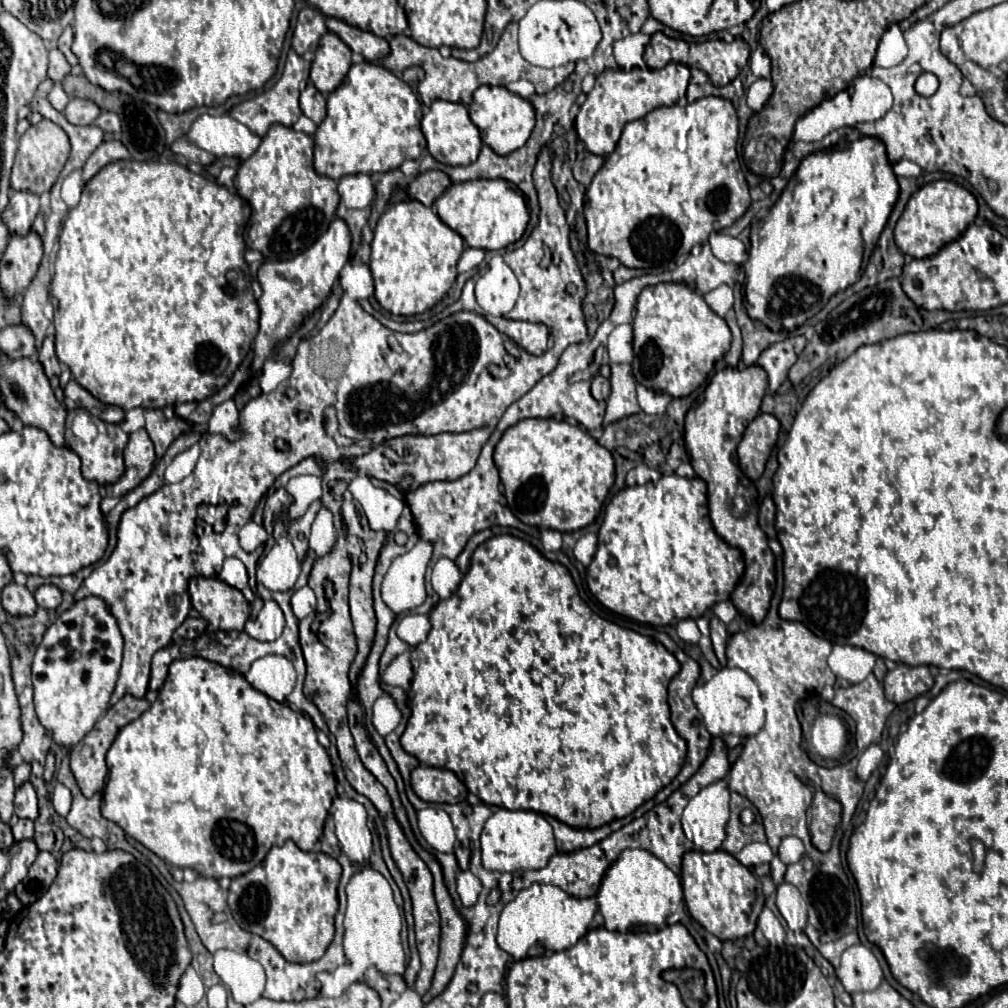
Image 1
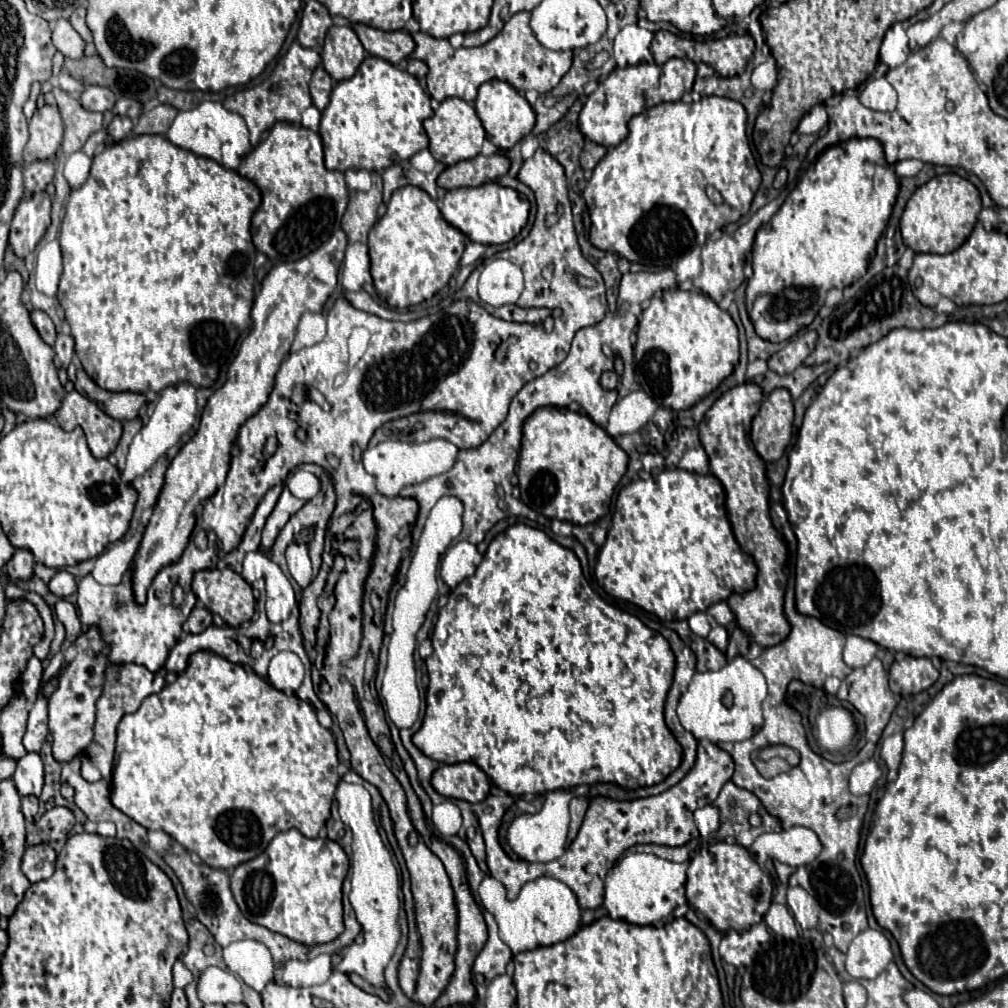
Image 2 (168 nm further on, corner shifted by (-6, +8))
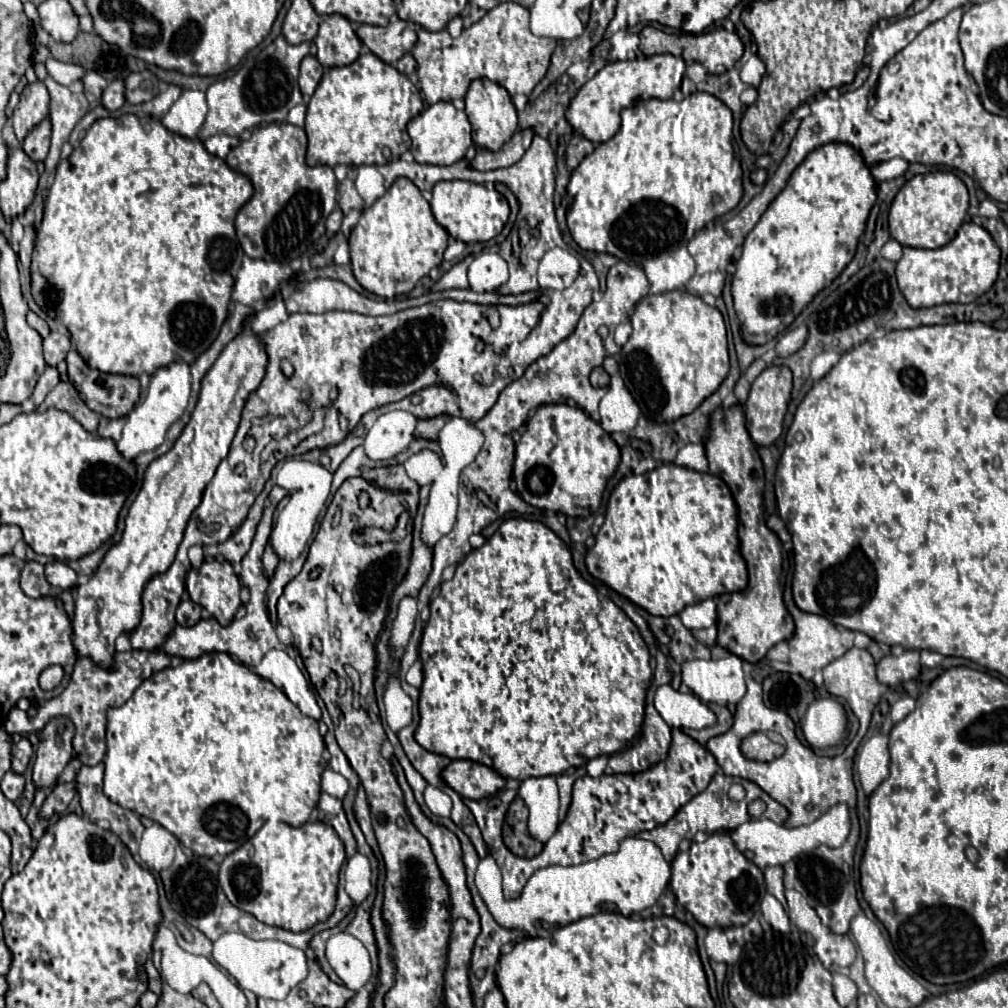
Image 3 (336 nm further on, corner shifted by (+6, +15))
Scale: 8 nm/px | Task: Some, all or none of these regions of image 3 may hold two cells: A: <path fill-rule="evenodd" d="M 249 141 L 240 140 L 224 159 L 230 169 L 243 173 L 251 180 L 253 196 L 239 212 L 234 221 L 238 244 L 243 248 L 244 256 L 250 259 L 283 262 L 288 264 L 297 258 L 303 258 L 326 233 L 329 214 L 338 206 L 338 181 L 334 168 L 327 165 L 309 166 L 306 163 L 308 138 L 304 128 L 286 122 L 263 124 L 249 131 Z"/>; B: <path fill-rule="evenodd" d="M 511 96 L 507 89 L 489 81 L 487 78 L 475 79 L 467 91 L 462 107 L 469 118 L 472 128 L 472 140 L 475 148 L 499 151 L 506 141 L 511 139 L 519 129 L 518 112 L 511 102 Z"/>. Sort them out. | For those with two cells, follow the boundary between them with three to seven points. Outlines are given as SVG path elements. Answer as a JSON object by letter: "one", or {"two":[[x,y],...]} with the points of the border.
{"A":"one","B":"one"}

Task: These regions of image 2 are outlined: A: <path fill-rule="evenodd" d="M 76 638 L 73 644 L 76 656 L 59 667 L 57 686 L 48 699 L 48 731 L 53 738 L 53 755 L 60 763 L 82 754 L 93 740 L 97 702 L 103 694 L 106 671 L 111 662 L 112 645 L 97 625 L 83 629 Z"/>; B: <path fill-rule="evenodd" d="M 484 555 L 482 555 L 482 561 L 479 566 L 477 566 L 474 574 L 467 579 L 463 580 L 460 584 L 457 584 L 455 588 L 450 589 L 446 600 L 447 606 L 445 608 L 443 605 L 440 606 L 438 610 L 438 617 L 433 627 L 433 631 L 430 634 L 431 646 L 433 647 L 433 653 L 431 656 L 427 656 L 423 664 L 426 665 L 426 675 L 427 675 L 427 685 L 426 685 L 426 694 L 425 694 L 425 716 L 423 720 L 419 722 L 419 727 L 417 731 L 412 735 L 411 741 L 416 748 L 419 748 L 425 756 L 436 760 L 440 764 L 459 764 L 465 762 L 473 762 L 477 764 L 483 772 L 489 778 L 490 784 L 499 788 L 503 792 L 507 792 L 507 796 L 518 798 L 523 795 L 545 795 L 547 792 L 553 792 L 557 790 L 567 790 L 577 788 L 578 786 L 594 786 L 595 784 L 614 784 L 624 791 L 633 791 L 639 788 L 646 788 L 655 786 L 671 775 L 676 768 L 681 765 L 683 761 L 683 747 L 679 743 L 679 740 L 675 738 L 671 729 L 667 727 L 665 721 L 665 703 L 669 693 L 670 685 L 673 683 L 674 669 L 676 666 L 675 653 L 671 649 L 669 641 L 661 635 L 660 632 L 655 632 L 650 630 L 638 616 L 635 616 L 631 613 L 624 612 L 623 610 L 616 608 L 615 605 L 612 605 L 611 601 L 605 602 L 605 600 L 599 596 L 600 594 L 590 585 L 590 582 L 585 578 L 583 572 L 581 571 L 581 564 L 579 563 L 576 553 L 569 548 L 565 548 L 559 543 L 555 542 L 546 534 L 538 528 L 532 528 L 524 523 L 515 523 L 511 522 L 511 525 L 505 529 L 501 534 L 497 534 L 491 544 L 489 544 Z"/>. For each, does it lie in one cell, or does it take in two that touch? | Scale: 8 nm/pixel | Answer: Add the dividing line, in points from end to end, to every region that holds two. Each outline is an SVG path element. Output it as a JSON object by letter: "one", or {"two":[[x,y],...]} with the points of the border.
{"A":"one","B":"one"}

